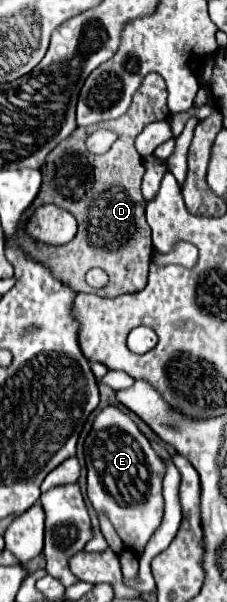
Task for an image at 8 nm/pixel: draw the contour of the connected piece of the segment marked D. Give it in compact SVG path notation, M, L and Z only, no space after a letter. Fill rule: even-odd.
M148 73L142 81L142 85L138 87L138 91L134 93L134 99L132 99L132 105L130 109L118 117L118 119L112 119L112 121L104 121L104 123L98 123L98 125L92 125L92 127L78 127L68 139L64 139L60 145L56 145L56 149L50 151L50 155L46 157L46 165L42 167L42 189L40 189L40 195L36 197L36 201L32 203L32 207L26 211L24 219L26 221L34 209L42 207L42 205L58 205L62 209L66 209L68 213L72 213L78 221L78 233L76 237L66 243L66 245L46 245L46 243L40 243L40 241L34 241L24 233L20 233L20 241L22 241L22 247L24 251L28 251L36 261L42 261L44 265L48 265L58 279L62 279L64 283L68 283L74 291L78 293L96 293L96 295L102 295L102 297L118 297L118 295L124 295L124 293L136 293L136 291L142 291L146 287L146 277L148 277L148 261L150 261L150 253L152 253L152 239L150 239L150 227L146 223L146 215L144 215L144 207L146 207L146 201L142 197L142 177L144 177L144 161L140 157L140 153L136 151L134 147L134 141L136 137L140 135L140 131L152 123L152 121L164 121L168 119L168 107L166 107L166 83L164 79L158 75L158 73ZM96 129L110 129L110 131L116 131L118 133L118 141L112 145L112 149L104 155L94 155L94 153L88 153L84 141L86 137L96 131ZM92 267L100 267L108 273L110 281L106 287L102 289L92 289L86 281L84 281L84 275L88 269Z

